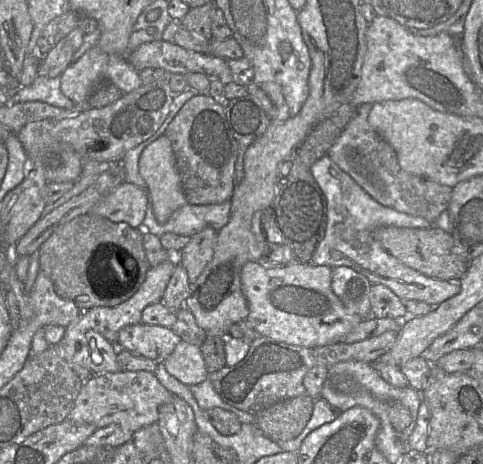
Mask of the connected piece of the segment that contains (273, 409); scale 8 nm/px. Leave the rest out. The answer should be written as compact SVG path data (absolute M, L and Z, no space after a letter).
M306 393L262 409L255 414L254 423L274 442L292 440L306 427L313 406L314 399Z

